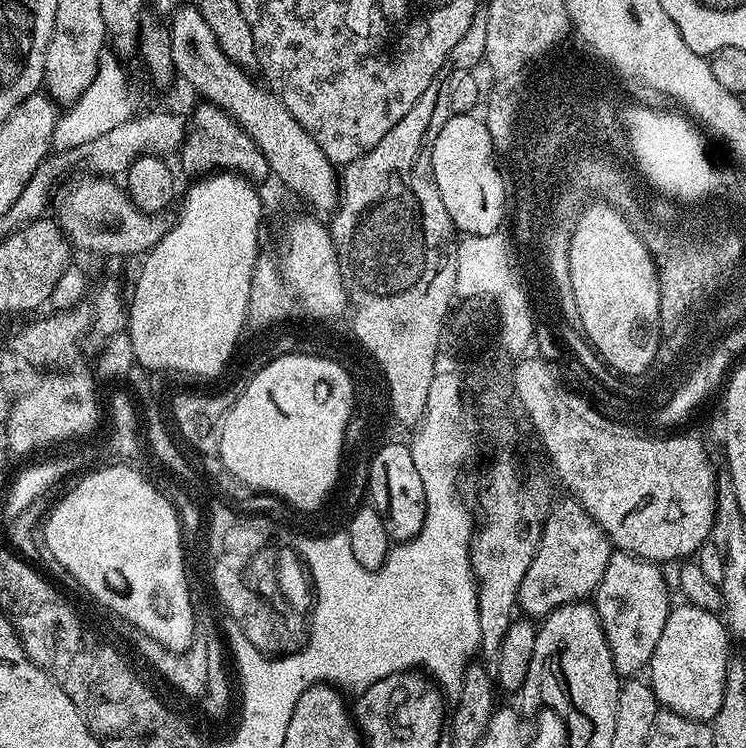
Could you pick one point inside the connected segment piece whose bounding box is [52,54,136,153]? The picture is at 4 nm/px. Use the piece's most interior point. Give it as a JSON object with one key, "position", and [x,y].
{"position":[106,103]}

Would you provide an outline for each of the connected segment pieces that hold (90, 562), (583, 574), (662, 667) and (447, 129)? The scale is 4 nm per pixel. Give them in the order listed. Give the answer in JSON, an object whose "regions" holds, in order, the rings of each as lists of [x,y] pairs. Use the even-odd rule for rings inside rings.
{"regions":[[[[122,462],[114,463],[113,468],[94,471],[81,475],[77,484],[57,504],[55,501],[51,505],[42,524],[42,544],[102,607],[117,612],[126,623],[137,628],[137,633],[162,647],[187,652],[193,640],[187,592],[184,591],[184,576],[181,576],[176,522],[172,517],[175,505],[154,485],[143,482],[139,473],[124,472]]],[[[563,498],[551,509],[547,509],[543,525],[540,529],[540,541],[536,547],[534,558],[526,570],[526,578],[522,578],[522,586],[516,595],[516,603],[519,611],[528,618],[543,618],[550,615],[567,604],[584,602],[595,593],[596,588],[602,582],[602,574],[606,574],[606,562],[610,562],[613,547],[608,541],[608,535],[586,514],[586,510],[571,498]]],[[[687,602],[681,605],[681,608],[673,607],[668,613],[666,626],[662,626],[662,638],[658,638],[658,646],[654,646],[646,676],[656,701],[667,711],[691,720],[711,722],[718,714],[726,689],[730,633],[717,613]]],[[[453,115],[442,126],[432,151],[432,173],[438,186],[438,194],[442,194],[442,202],[446,206],[446,214],[450,214],[452,224],[461,233],[469,236],[494,234],[506,223],[504,212],[509,207],[510,192],[504,189],[506,176],[496,169],[497,157],[494,155],[494,145],[485,121],[479,115]]]]}

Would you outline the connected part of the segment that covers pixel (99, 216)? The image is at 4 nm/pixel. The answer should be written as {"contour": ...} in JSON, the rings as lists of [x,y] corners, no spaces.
{"contour":[[[76,174],[63,181],[58,223],[73,249],[97,252],[100,256],[136,256],[147,253],[172,228],[177,213],[170,208],[154,216],[138,210],[115,179],[95,174]]]}

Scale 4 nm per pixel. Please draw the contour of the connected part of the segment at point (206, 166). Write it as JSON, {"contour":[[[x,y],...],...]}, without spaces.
{"contour":[[[200,102],[190,113],[187,121],[187,132],[180,146],[178,159],[192,178],[200,178],[213,172],[235,172],[238,176],[251,182],[269,179],[266,154],[254,146],[254,138],[250,138],[242,130],[242,126],[230,114],[226,114],[216,104]]]}

